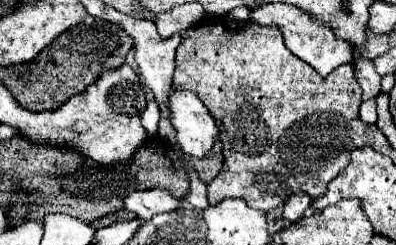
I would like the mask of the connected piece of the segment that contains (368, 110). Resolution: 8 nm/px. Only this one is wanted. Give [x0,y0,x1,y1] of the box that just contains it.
[360,100,376,122]

